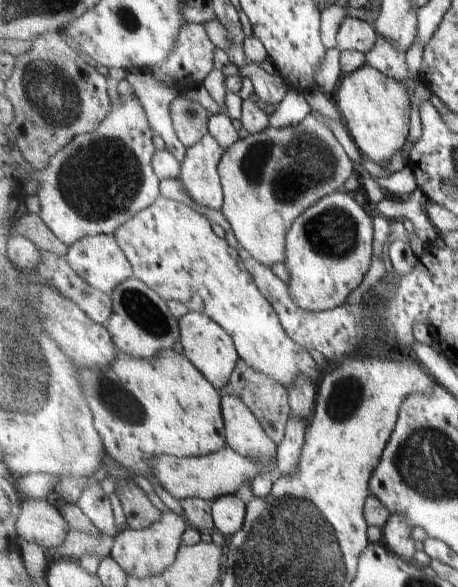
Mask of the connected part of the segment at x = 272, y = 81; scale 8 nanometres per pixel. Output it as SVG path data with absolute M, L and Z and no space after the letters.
M248 63L243 68L246 76L253 83L255 94L265 103L278 104L284 102L290 89L278 72L270 74L255 63Z

